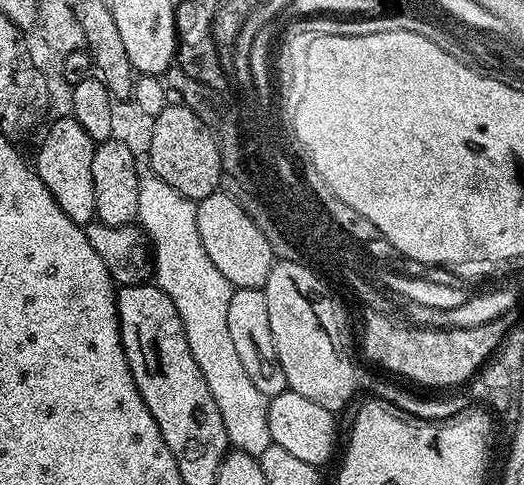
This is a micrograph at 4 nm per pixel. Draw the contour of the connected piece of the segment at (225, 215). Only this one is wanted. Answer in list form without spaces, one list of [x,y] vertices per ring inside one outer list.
[[[217,192],[196,202],[196,215],[198,236],[202,236],[202,248],[206,248],[206,256],[214,260],[218,272],[222,272],[222,276],[226,276],[226,280],[230,280],[234,288],[263,288],[272,274],[274,255],[258,224],[252,221],[240,203],[228,193]]]

